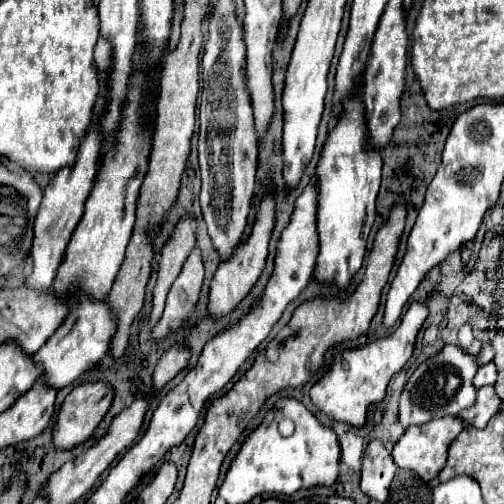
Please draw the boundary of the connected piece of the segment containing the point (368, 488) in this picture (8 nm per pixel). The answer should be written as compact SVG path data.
M379 439L369 441L361 461L361 491L375 501L387 501L395 471L397 465L393 463L385 443Z

